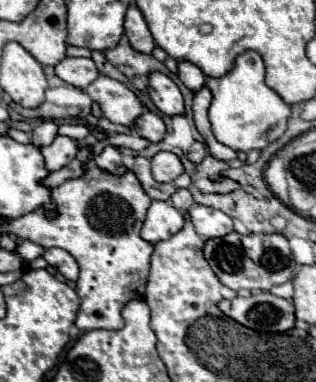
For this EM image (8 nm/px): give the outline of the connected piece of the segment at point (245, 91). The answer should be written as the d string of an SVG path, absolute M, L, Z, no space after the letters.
M245 51L237 57L235 67L219 79L207 77L205 85L213 95L213 103L209 107L209 119L213 125L215 139L235 151L251 151L265 149L269 143L279 139L285 133L289 119L289 105L265 85L265 65L259 53Z

